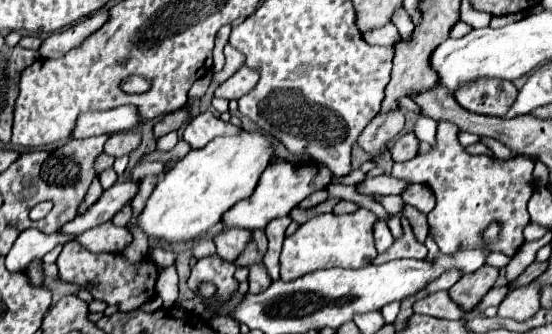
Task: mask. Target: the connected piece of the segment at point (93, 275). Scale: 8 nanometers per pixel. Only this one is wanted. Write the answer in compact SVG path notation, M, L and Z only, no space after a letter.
M68 240L56 260L58 274L64 282L74 282L74 284L86 284L92 282L94 288L90 290L96 300L104 300L106 304L118 304L122 312L136 310L150 298L154 298L154 284L158 278L160 268L146 256L138 264L126 262L120 254L108 254L108 252L90 252L84 246L80 246L76 240Z

